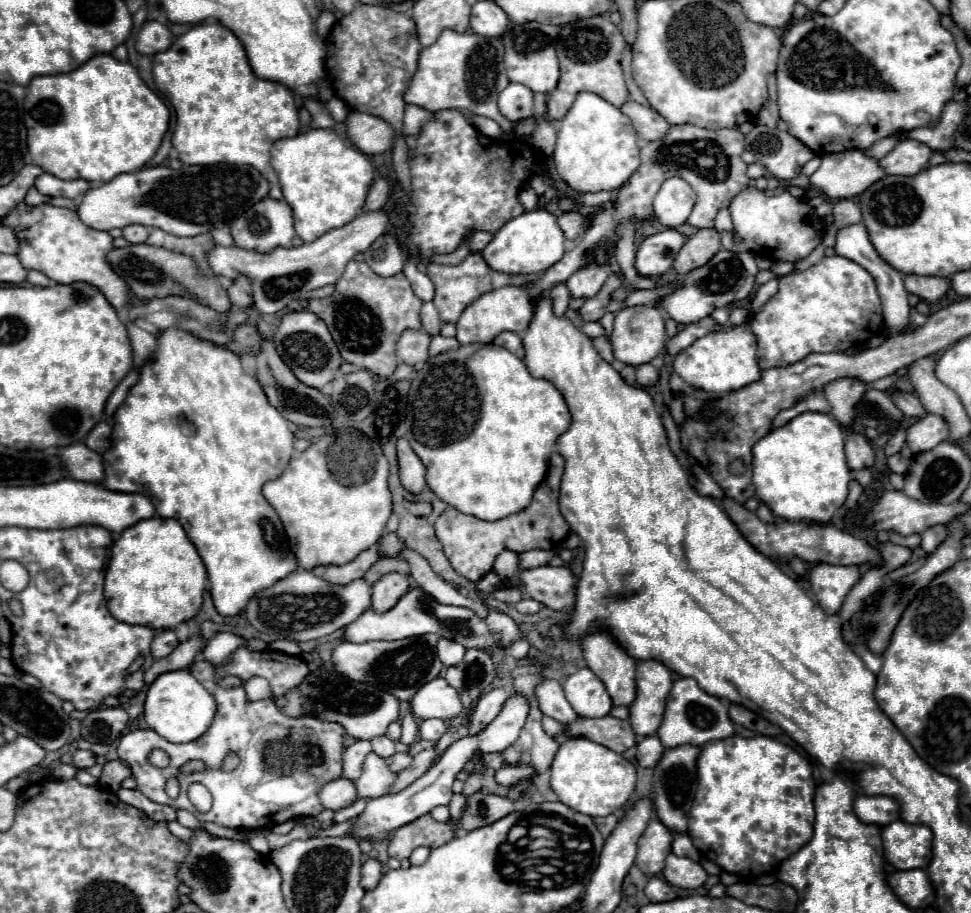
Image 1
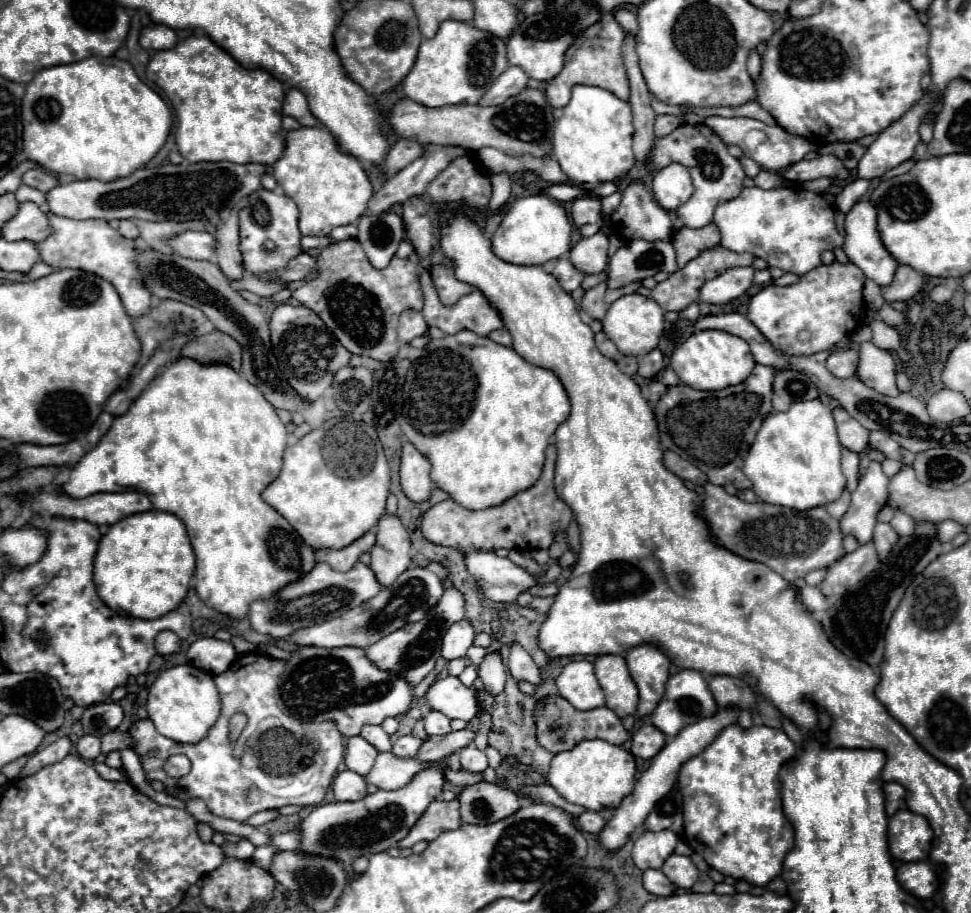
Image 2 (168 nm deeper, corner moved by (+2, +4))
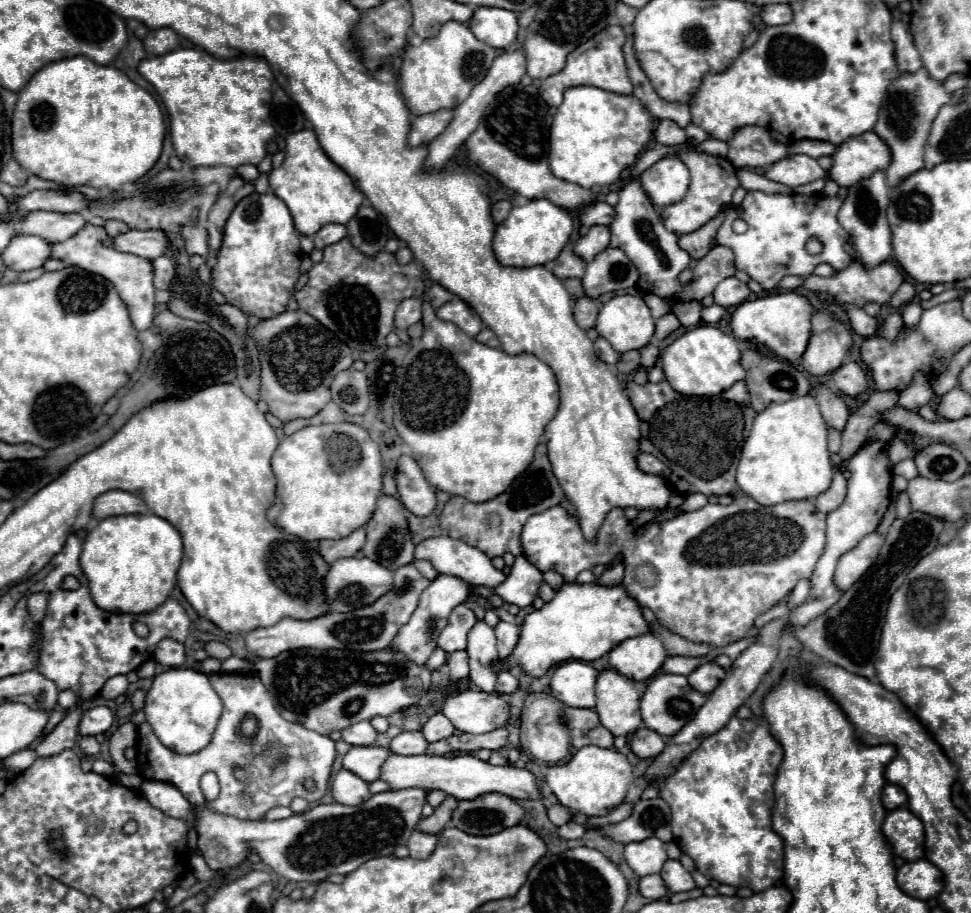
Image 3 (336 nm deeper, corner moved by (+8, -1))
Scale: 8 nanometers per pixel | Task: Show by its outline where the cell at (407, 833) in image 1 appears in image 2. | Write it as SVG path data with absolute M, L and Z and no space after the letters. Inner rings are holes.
M436 799L428 805L424 815L416 821L416 825L410 829L408 837L404 837L398 847L412 847L418 841L434 841L440 833L458 829L462 825L460 813L458 813L458 799L454 801L442 801Z

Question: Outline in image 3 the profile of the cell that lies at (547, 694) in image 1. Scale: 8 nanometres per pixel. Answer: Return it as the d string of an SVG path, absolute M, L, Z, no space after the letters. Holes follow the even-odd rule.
M500 622L496 628L496 638L498 638L498 656L500 660L506 660L512 650L516 648L518 644L518 638L520 638L520 628L516 624L508 624L508 622Z

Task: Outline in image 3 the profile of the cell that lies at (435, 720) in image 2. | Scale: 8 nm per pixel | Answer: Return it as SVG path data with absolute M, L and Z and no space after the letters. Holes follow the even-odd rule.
M440 712L434 714L432 718L428 718L424 728L422 728L422 734L424 734L424 738L428 742L438 742L442 738L448 738L448 736L452 736L452 732L454 732L452 722L444 714L440 714Z

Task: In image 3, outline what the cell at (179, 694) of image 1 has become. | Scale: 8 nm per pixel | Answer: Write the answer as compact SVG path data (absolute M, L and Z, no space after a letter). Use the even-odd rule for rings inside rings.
M170 668L154 676L152 688L146 694L144 714L156 738L166 748L178 754L194 754L212 740L212 732L222 714L222 700L210 686L206 674L192 668Z

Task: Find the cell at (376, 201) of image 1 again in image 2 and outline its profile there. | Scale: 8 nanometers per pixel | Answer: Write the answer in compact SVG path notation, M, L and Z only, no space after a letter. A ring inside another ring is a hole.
M398 139L396 145L390 149L388 157L386 157L386 177L396 175L400 169L404 169L408 163L412 163L414 159L418 159L418 155L422 155L422 147L418 141L414 139Z

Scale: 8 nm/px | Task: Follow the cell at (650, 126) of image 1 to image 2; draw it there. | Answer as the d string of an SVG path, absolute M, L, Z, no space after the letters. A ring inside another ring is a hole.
M658 115L658 117L656 117L656 125L654 125L654 133L656 133L656 137L666 137L666 135L670 135L680 123L682 123L680 117L674 117L674 115Z

